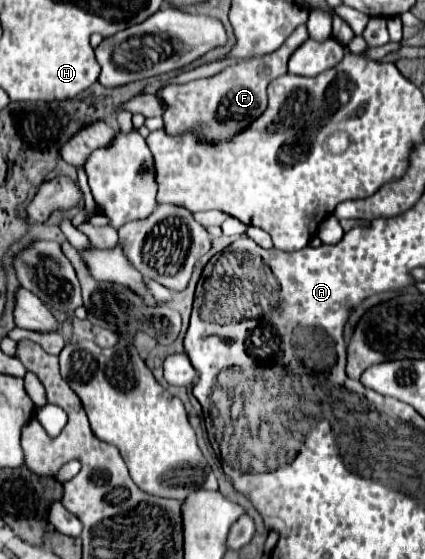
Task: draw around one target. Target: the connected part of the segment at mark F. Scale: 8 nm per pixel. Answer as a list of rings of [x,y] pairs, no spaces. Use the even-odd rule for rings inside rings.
[[[297,27],[295,33],[273,53],[263,57],[253,57],[251,61],[239,61],[233,67],[217,73],[209,79],[197,79],[183,85],[167,85],[161,89],[161,99],[167,103],[163,113],[163,129],[167,135],[183,135],[195,129],[197,125],[203,127],[201,137],[203,141],[219,143],[229,141],[243,129],[247,129],[257,117],[263,115],[267,109],[267,85],[287,73],[287,61],[293,55],[295,47],[301,47],[307,41],[307,27]]]

